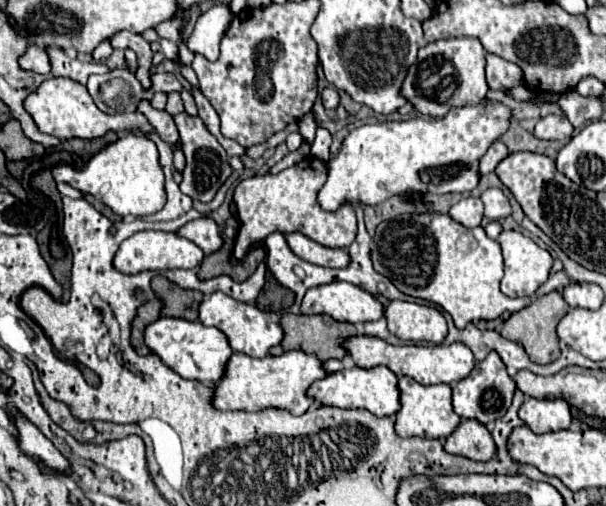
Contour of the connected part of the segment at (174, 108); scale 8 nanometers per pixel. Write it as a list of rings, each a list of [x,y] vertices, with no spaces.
[[[172,92],[167,95],[165,110],[172,116],[184,112],[184,105],[179,93]]]

